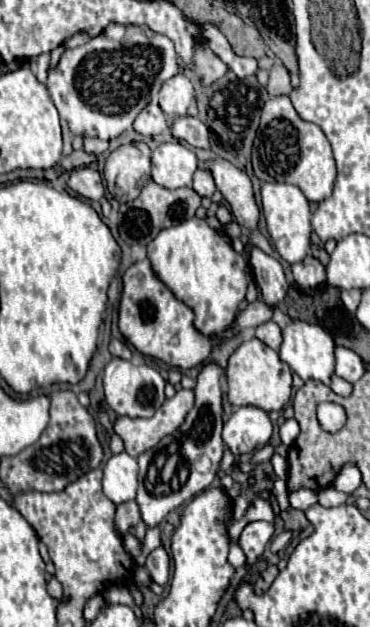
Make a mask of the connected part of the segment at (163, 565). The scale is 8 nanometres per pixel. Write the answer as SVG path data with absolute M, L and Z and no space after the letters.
M158 547L156 551L152 551L146 559L146 569L150 571L152 579L158 585L166 585L168 577L170 577L170 559L164 547Z

